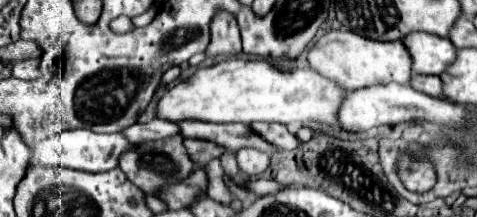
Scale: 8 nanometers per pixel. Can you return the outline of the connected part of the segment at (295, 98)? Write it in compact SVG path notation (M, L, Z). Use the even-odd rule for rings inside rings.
M226 57L210 67L198 69L194 75L190 75L186 81L174 85L172 89L166 91L166 95L158 103L158 117L168 119L168 121L184 121L184 119L200 119L200 121L210 121L210 123L254 123L254 121L266 121L266 123L300 123L304 125L306 121L322 123L322 125L332 125L340 127L340 121L336 117L340 109L340 101L344 101L344 89L336 85L334 81L328 81L324 75L316 73L314 69L290 69L282 71L268 59L238 59L238 57Z

